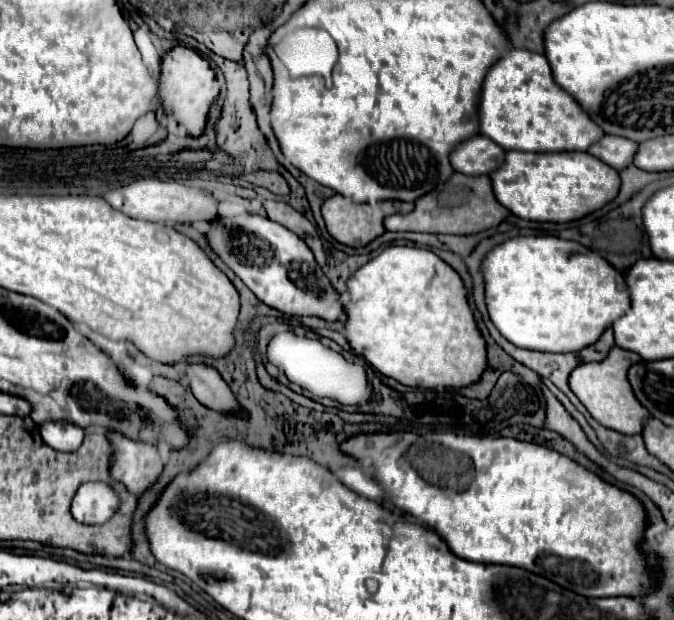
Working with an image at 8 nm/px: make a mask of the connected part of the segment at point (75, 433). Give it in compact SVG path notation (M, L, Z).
M45 421L41 425L43 441L55 451L75 451L83 441L85 431L71 421Z

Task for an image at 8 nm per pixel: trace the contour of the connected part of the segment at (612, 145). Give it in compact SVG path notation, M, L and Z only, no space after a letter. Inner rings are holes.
M605 135L587 149L587 153L591 153L593 157L601 159L603 163L607 163L617 171L631 165L635 151L637 151L635 141L629 141L625 137L615 137L615 135Z

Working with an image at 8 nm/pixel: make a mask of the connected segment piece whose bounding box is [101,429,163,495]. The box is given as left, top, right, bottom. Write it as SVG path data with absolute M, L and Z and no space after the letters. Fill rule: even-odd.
M101 429L101 431L103 431L103 435L107 437L107 441L113 449L113 453L111 453L111 479L123 483L127 487L127 491L133 493L133 495L143 493L163 471L163 461L161 461L161 455L159 455L157 447L147 443L147 441L125 437L119 431L117 433L111 431L111 429Z

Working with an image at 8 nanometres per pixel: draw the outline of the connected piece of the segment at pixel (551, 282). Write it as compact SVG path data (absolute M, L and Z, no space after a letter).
M519 235L499 243L483 257L481 275L493 325L523 349L579 351L629 309L629 289L617 269L581 243L551 235Z

